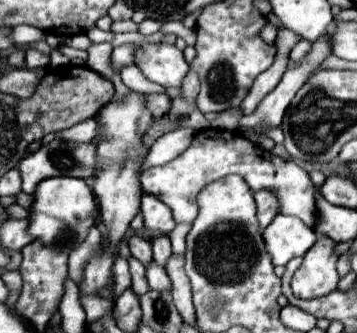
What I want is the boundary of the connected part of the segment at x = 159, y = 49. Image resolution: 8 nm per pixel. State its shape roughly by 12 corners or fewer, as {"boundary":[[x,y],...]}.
{"boundary":[[166,43],[136,47],[134,65],[162,87],[180,87],[188,63]]}

